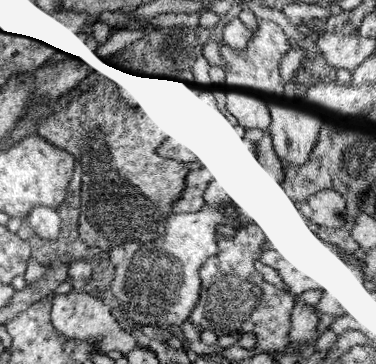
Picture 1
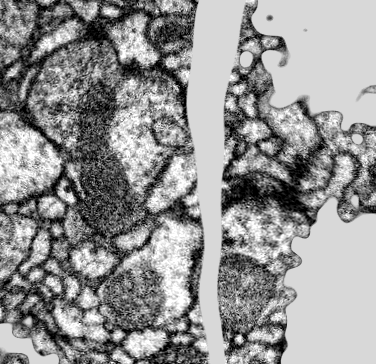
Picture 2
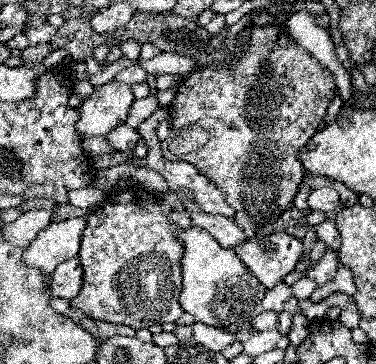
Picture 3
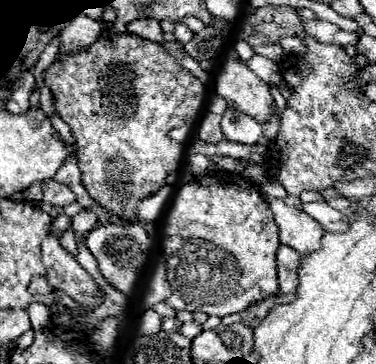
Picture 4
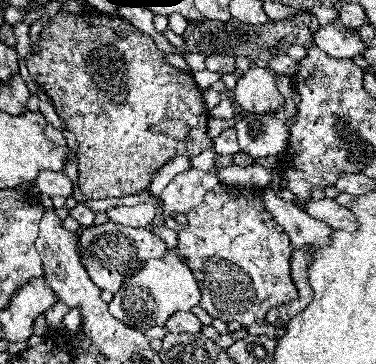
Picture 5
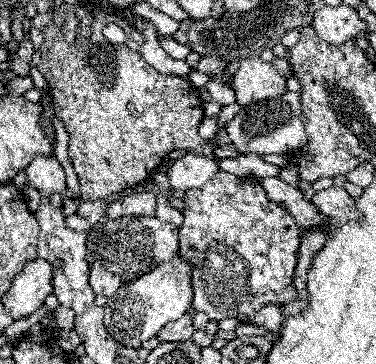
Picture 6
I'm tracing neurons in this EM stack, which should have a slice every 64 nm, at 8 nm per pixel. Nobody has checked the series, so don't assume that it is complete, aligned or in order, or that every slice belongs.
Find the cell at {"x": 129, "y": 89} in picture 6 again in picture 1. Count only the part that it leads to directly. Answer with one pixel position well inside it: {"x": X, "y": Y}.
{"x": 127, "y": 183}

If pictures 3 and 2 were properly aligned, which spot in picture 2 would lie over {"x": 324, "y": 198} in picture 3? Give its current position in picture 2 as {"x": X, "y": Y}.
{"x": 48, "y": 202}

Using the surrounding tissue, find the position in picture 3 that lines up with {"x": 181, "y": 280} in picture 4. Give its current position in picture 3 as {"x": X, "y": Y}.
{"x": 168, "y": 291}

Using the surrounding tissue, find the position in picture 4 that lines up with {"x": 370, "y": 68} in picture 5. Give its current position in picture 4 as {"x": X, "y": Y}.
{"x": 365, "y": 60}

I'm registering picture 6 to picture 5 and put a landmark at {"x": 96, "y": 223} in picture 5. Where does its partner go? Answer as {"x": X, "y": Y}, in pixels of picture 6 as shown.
{"x": 102, "y": 222}

